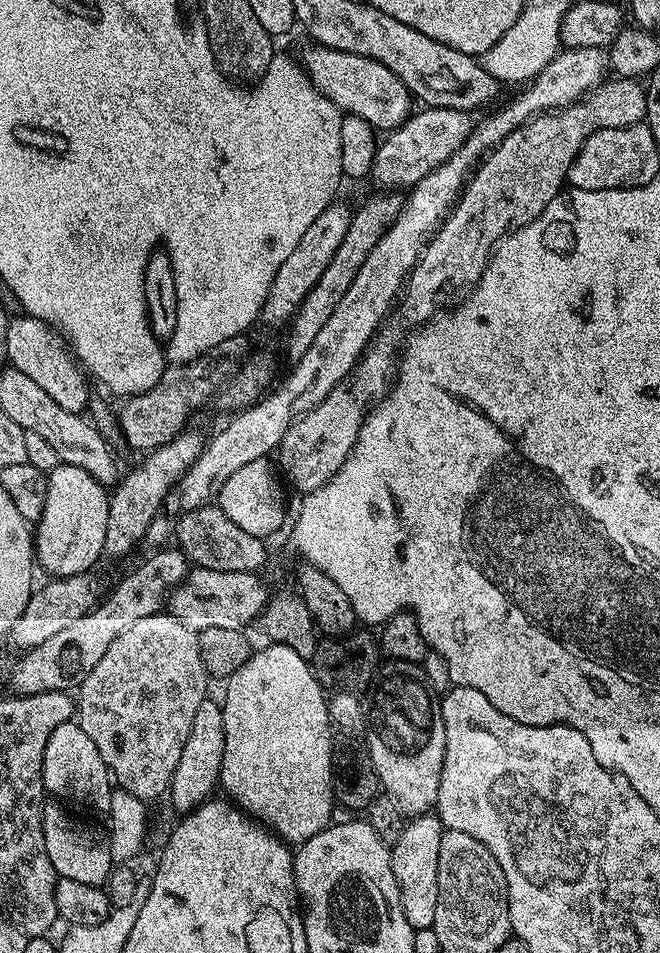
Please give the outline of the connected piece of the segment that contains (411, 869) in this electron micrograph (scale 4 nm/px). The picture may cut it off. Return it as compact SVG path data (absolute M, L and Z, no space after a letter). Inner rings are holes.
M414 816L405 823L402 834L390 846L392 869L402 902L402 914L406 914L406 922L410 922L414 930L431 929L434 922L434 914L438 907L438 846L442 842L444 831L439 816Z

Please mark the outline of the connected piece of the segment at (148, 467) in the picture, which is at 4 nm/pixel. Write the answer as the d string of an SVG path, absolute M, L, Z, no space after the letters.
M185 430L162 446L151 449L144 465L137 472L123 473L122 479L111 489L106 518L104 556L128 556L147 537L150 522L161 515L169 490L186 474L189 466L200 456L206 443L205 433Z

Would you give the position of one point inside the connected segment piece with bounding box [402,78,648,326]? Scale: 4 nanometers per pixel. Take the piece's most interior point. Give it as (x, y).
(516, 180)

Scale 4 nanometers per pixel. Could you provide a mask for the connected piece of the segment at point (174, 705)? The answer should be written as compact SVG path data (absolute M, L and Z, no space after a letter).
M157 614L142 618L122 630L98 661L98 666L86 674L86 682L78 689L78 722L86 735L98 746L102 762L123 791L134 794L145 802L153 802L169 791L178 758L185 749L190 735L194 714L209 695L210 677L202 666L202 654L198 650L198 634L171 614Z

